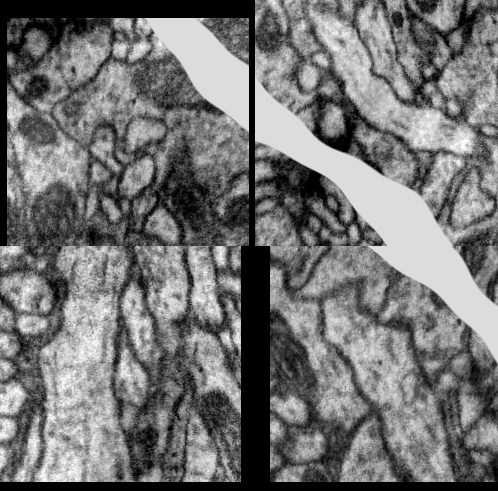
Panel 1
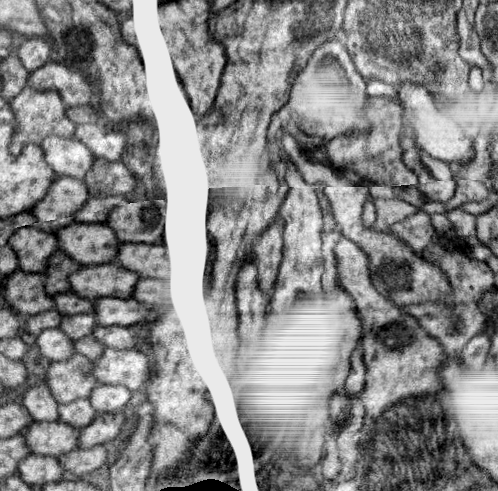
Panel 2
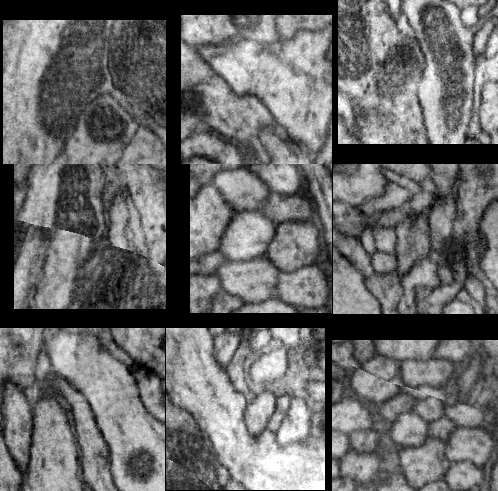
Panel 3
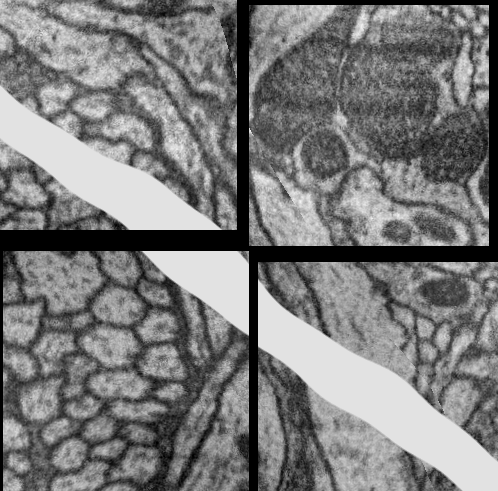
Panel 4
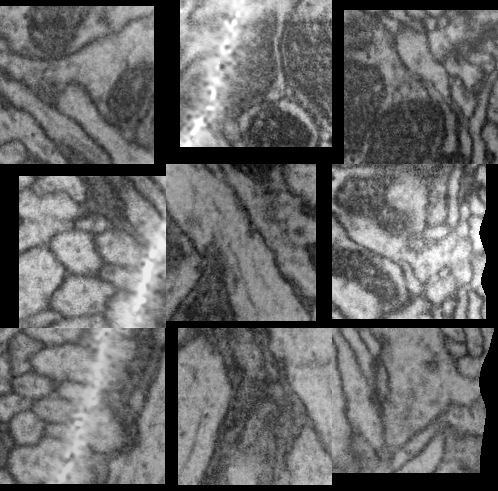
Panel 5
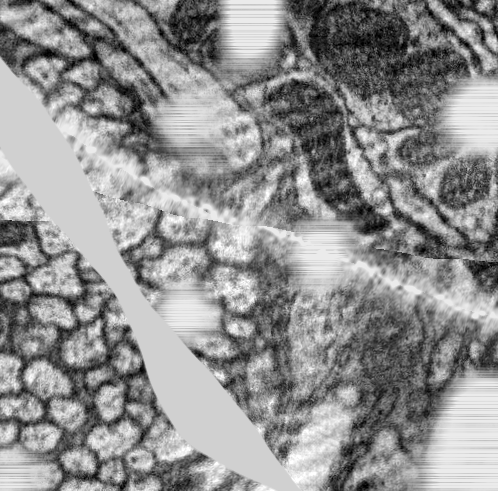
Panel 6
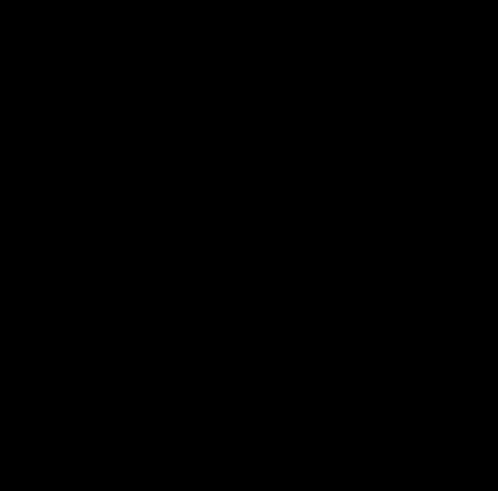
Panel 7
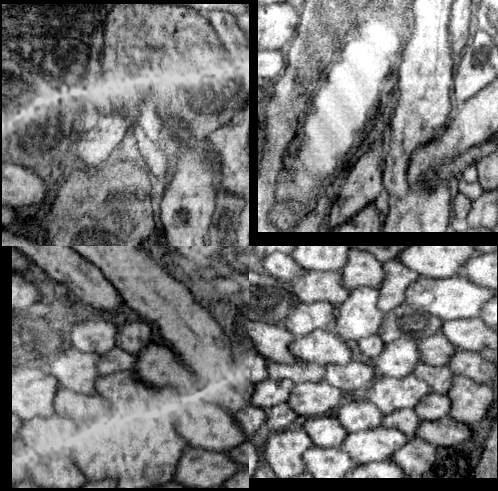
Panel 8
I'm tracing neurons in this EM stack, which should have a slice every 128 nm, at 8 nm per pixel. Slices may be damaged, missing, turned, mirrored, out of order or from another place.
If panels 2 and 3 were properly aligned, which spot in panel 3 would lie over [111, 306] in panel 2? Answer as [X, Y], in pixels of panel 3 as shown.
[401, 368]

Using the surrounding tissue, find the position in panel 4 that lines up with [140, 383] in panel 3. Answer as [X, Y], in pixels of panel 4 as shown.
[361, 274]

